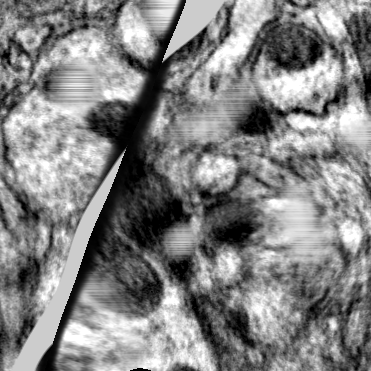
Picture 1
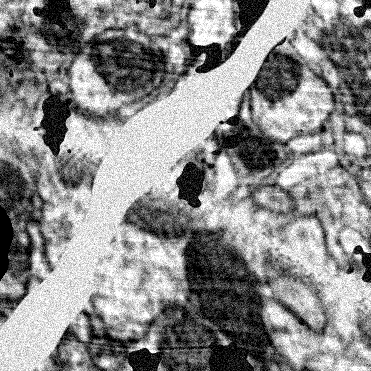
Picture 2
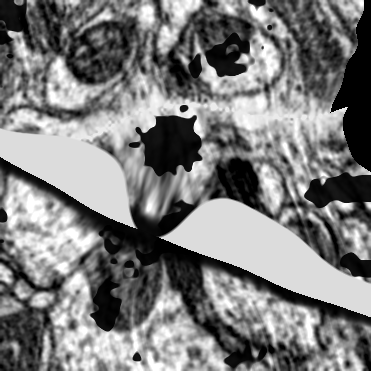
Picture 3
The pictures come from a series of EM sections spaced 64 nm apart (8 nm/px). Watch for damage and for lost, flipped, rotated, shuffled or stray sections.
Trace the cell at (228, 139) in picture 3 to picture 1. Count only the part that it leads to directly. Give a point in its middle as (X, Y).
(265, 170)

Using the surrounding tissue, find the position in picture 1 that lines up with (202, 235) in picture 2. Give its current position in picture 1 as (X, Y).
(149, 175)

